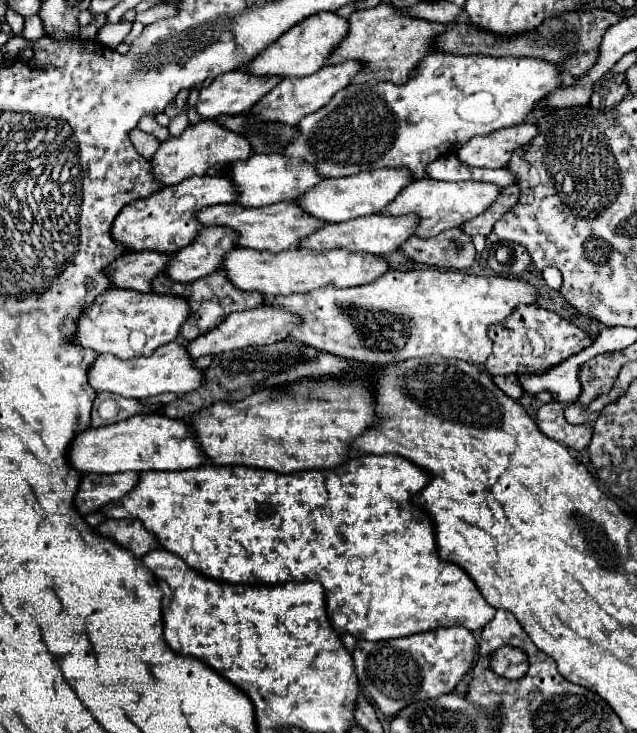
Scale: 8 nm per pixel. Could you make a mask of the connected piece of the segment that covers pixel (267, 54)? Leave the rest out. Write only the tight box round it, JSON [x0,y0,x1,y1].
[246,12,348,78]

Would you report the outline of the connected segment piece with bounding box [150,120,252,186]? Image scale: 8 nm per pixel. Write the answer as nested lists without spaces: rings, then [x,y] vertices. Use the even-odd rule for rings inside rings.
[[[200,120],[196,124],[190,124],[178,138],[168,136],[160,144],[158,152],[150,160],[152,176],[156,182],[160,182],[164,186],[174,186],[186,178],[206,174],[208,168],[212,168],[214,164],[232,164],[236,160],[246,160],[250,156],[250,152],[252,152],[252,148],[250,148],[248,140],[244,140],[244,136],[224,128],[216,120],[214,122],[212,120]]]

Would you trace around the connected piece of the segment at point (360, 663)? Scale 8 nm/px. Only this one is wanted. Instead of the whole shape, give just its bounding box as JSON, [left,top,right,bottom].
[352,626,476,716]

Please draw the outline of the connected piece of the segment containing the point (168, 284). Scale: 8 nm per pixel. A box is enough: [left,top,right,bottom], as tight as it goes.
[152,270,264,314]

